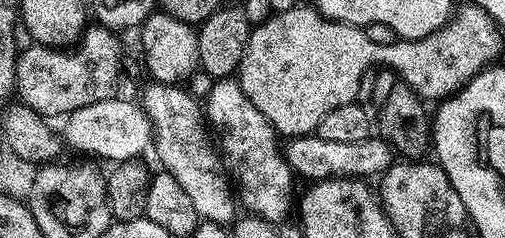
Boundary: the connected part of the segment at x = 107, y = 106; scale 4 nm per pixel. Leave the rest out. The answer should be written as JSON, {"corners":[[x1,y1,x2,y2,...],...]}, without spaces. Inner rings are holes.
{"corners":[[114,97,95,101,95,105,83,105,83,109,75,109,64,116,60,134,66,148,74,147,77,151,87,151,88,156,99,155,110,159,110,164,116,165,144,156,144,151,150,150,154,142,153,127,140,106,129,99]]}

